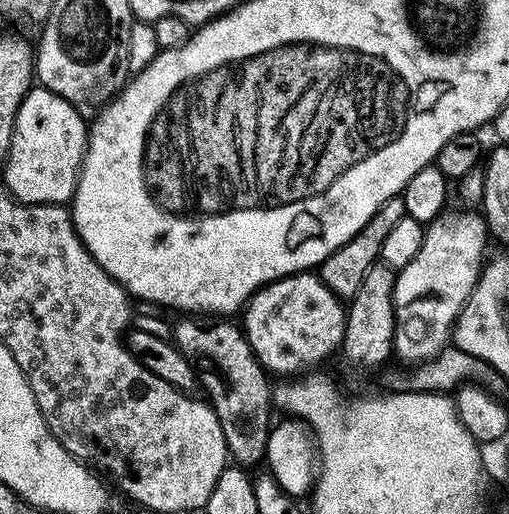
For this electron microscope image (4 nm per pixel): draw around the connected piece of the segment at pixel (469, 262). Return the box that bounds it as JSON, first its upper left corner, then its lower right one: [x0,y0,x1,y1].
[393,209,489,364]

